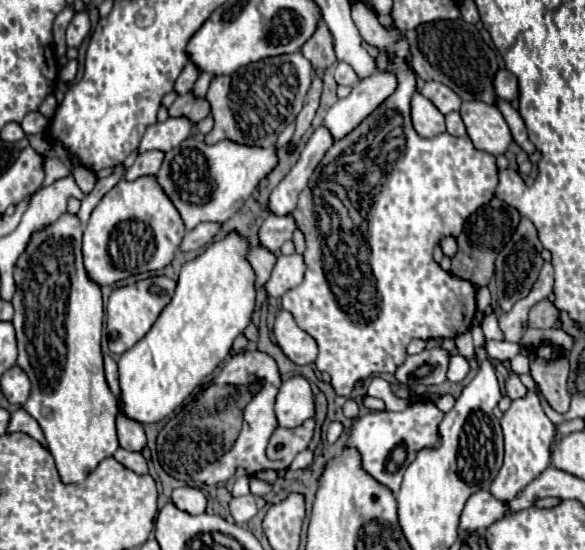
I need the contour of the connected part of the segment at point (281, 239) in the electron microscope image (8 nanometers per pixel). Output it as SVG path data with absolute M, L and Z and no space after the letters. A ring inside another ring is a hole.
M268 216L258 230L258 240L266 250L278 252L286 240L292 240L294 228L296 224L294 224L294 218L290 216L284 216L284 218Z

